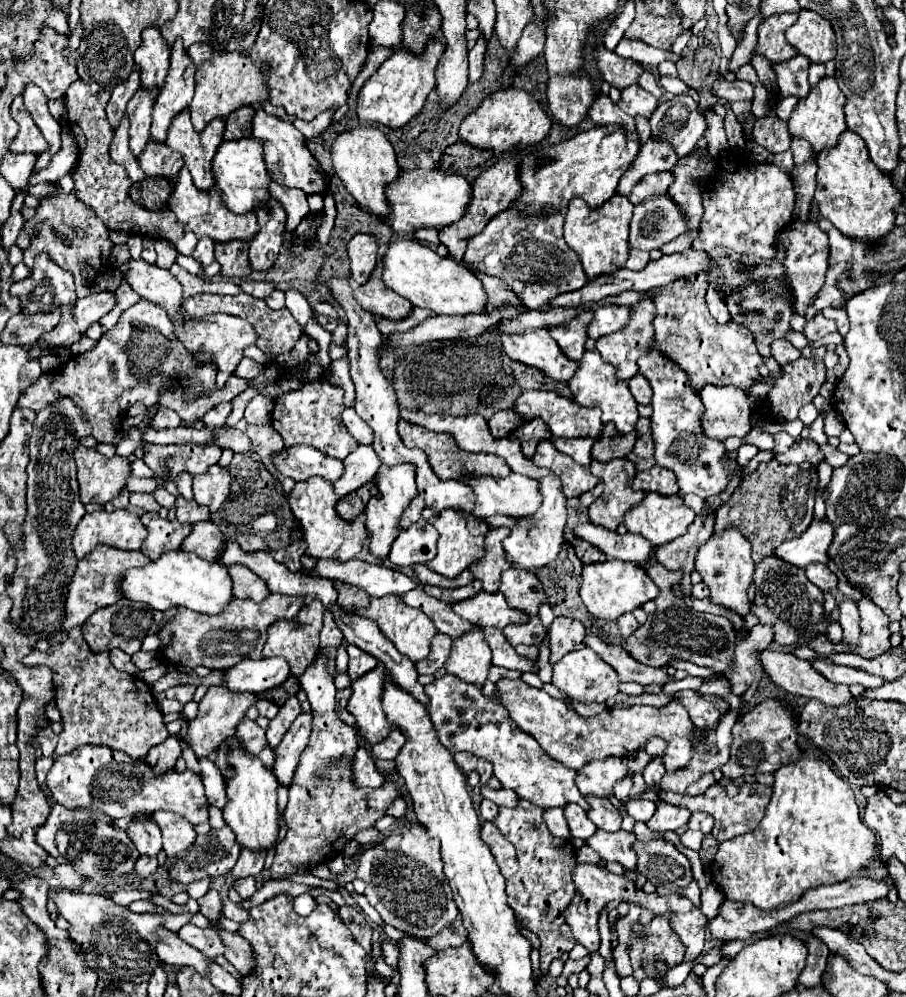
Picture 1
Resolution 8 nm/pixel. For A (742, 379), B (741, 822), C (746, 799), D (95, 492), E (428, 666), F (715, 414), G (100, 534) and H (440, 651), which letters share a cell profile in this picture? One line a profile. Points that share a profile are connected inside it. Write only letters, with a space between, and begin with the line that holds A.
A
B C
D
E H
F
G

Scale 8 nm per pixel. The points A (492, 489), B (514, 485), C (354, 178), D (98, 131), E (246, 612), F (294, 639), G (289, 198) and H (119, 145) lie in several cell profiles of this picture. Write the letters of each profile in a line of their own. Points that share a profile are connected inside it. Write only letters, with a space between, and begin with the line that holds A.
A B
C
D
E
F
G
H

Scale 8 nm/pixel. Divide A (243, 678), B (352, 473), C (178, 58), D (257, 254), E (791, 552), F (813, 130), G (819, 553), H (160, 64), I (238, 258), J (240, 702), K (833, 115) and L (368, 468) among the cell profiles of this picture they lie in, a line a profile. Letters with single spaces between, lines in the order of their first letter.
A
B L
C
D
E G
F K
H
I
J

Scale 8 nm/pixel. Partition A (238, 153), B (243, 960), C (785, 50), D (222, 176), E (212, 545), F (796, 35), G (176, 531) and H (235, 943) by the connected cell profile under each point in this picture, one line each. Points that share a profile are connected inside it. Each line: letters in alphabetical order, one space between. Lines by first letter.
A D
B H
C
E
F
G

